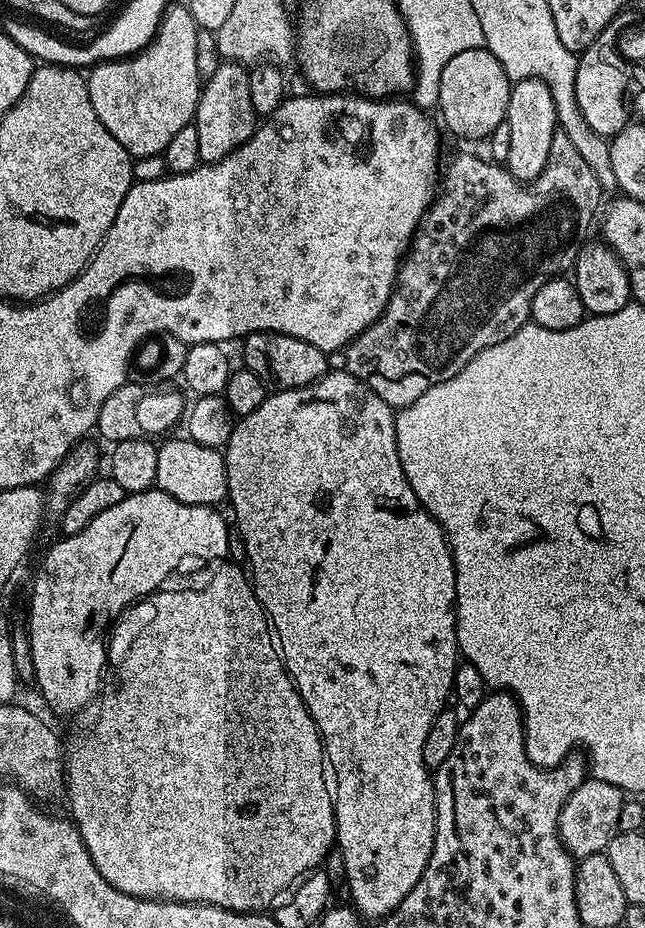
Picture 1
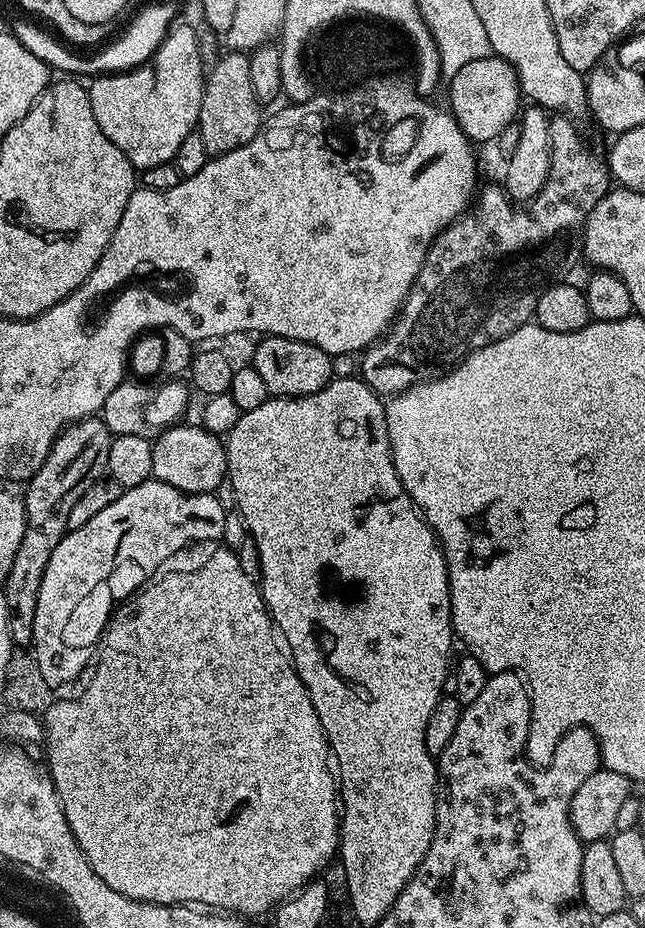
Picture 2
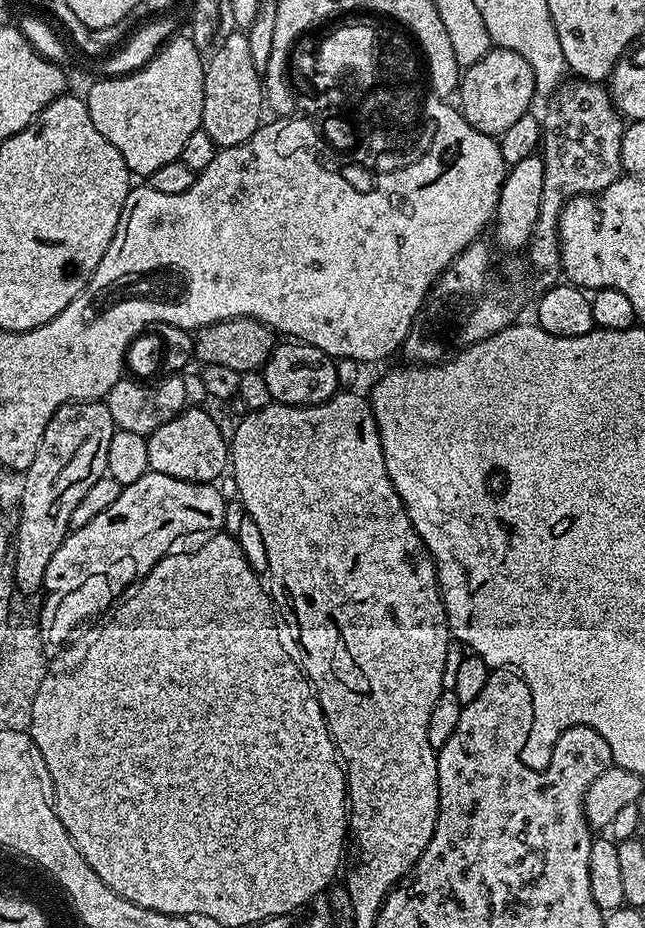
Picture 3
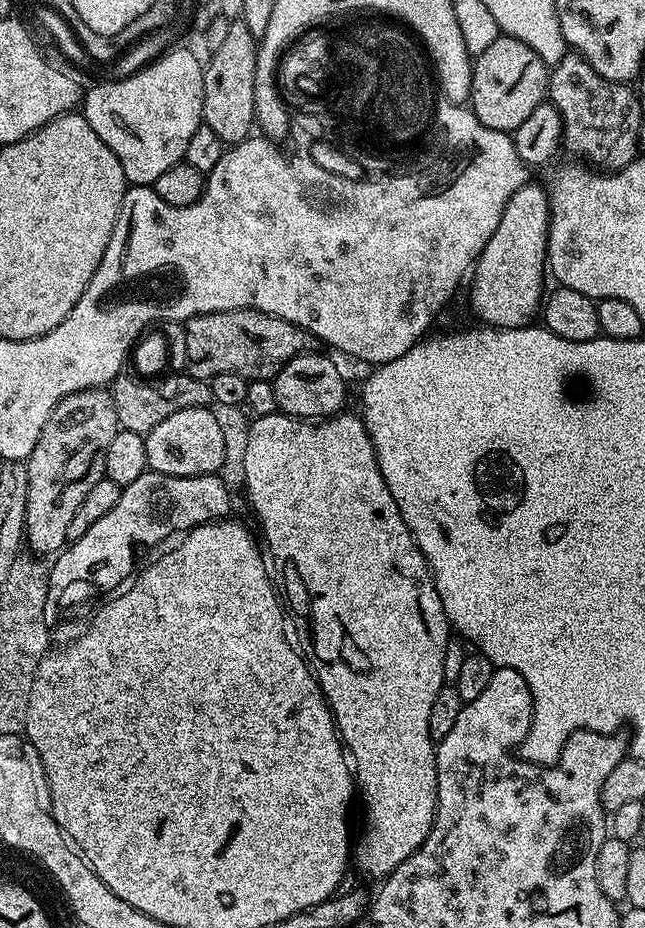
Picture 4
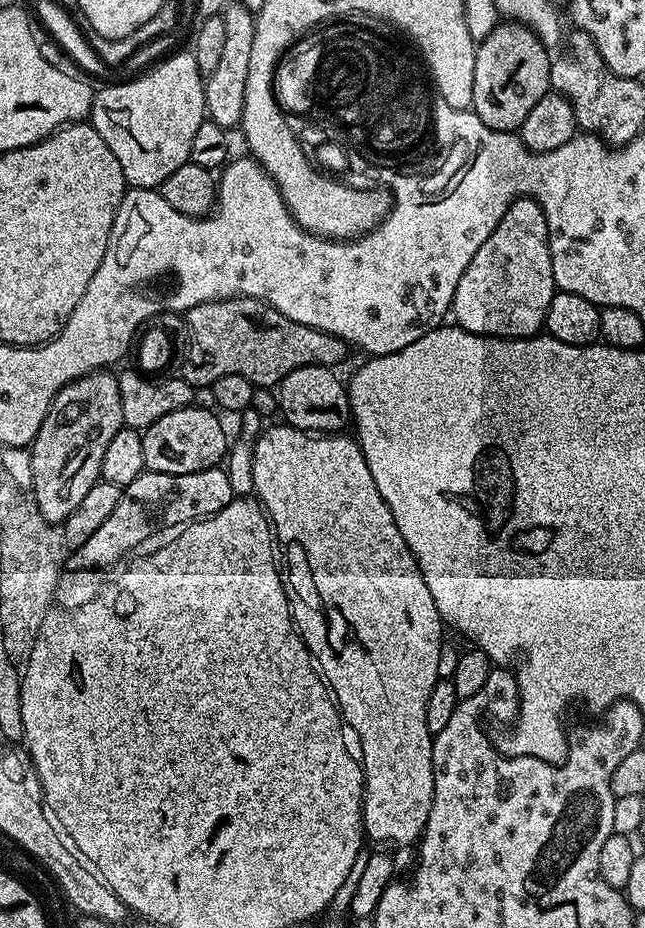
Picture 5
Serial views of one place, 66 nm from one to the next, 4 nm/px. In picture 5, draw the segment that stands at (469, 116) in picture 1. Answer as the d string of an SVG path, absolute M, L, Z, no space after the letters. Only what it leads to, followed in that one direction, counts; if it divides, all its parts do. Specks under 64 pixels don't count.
M500 22L488 37L476 44L471 111L475 112L482 123L496 132L515 133L522 126L522 122L526 122L526 114L534 110L538 98L542 98L550 91L548 79L551 69L549 49L544 47L542 41L525 24Z

